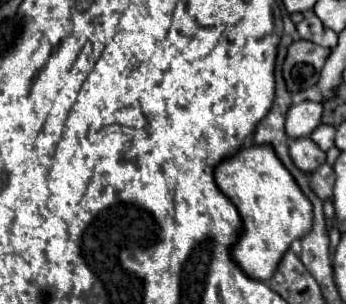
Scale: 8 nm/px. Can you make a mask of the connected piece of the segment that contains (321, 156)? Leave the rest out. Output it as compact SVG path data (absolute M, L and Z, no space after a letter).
M309 137L293 139L289 143L289 155L291 155L295 167L307 175L325 163L325 153Z

